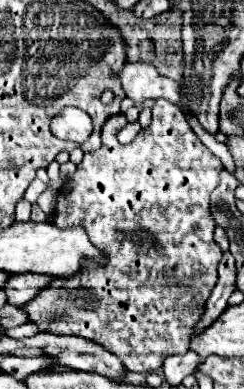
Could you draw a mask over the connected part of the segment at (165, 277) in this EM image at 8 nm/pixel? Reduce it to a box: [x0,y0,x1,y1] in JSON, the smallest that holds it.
[22,99,224,373]

